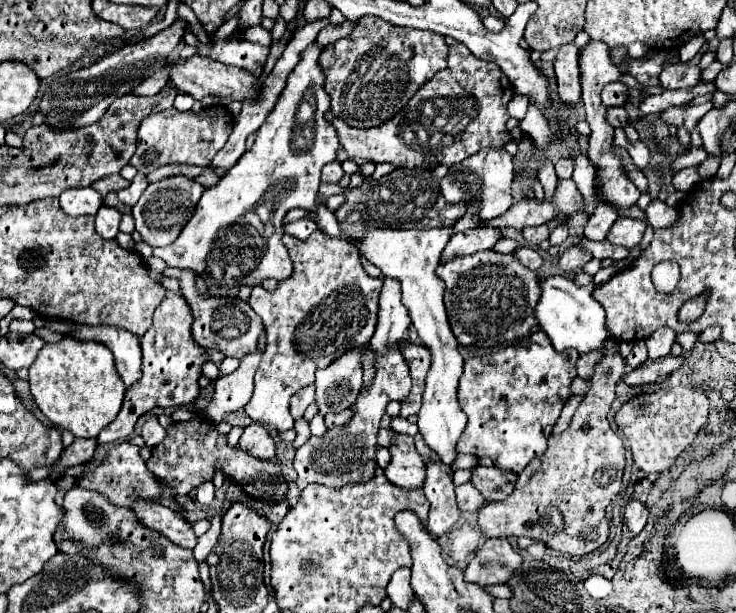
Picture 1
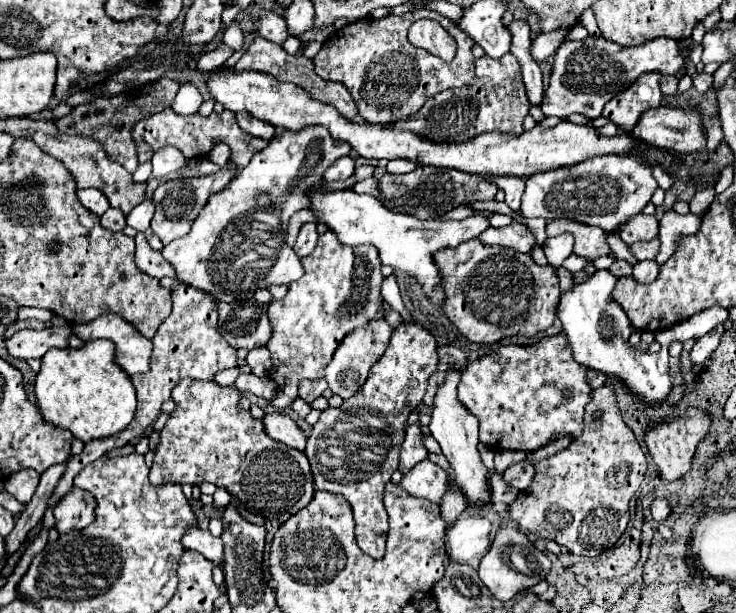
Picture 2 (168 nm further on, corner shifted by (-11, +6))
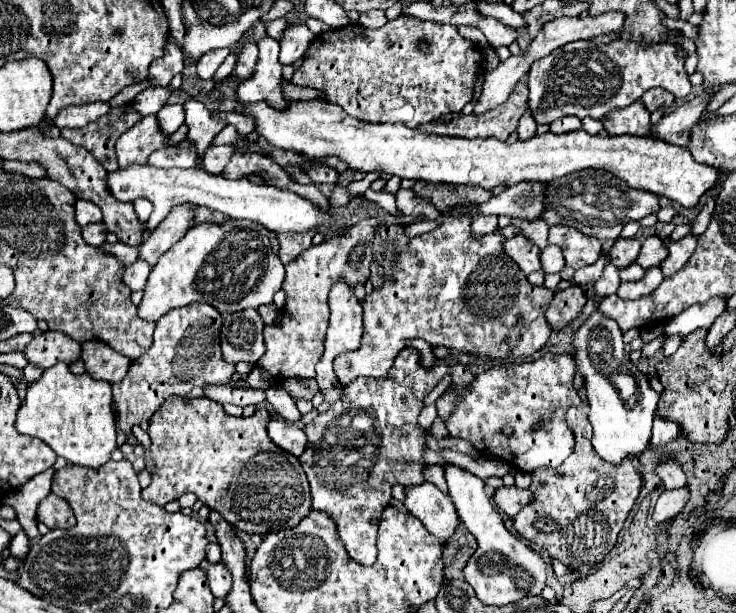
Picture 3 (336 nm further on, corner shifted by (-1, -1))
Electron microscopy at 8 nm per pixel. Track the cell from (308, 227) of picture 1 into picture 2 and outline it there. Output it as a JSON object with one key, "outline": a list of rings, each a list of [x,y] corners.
{"outline":[[[305,223],[305,225],[301,225],[297,243],[295,243],[295,247],[293,247],[295,253],[297,253],[299,257],[307,257],[307,255],[315,249],[317,237],[319,237],[319,233],[317,233],[317,225],[315,225],[315,223]]]}

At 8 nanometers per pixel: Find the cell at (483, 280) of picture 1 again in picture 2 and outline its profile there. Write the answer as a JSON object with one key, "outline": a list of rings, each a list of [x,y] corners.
{"outline":[[[471,239],[453,249],[441,249],[435,253],[435,263],[443,275],[443,287],[447,295],[445,313],[451,323],[473,343],[497,343],[503,337],[525,335],[533,337],[539,331],[545,331],[555,321],[555,301],[559,301],[559,279],[551,265],[537,265],[531,255],[519,253],[499,245],[483,245],[477,239]]]}

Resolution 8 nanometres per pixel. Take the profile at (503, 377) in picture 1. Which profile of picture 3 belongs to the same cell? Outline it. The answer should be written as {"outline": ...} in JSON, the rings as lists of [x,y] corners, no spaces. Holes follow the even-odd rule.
{"outline":[[[543,354],[541,358],[525,364],[509,364],[509,366],[493,366],[479,376],[475,376],[471,388],[465,390],[465,396],[457,402],[455,412],[447,420],[447,430],[451,436],[471,442],[481,454],[497,456],[509,462],[511,466],[533,472],[541,466],[557,468],[563,460],[573,452],[575,438],[565,424],[565,408],[581,404],[577,390],[573,388],[575,376],[575,360],[573,356],[555,356]],[[541,420],[541,428],[533,430],[533,426]]]}

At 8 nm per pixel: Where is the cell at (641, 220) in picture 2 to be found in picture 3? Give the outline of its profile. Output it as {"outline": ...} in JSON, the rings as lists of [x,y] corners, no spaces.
{"outline":[[[617,238],[615,246],[611,248],[611,262],[617,268],[627,268],[629,264],[633,264],[639,256],[641,250],[641,242],[635,238]]]}

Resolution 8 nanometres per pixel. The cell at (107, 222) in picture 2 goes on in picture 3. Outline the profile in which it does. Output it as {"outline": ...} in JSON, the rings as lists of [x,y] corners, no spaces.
{"outline":[[[89,224],[89,226],[83,226],[81,228],[81,234],[83,234],[83,240],[89,244],[89,246],[95,246],[99,248],[103,242],[105,242],[105,236],[107,236],[107,228],[105,224]]]}

